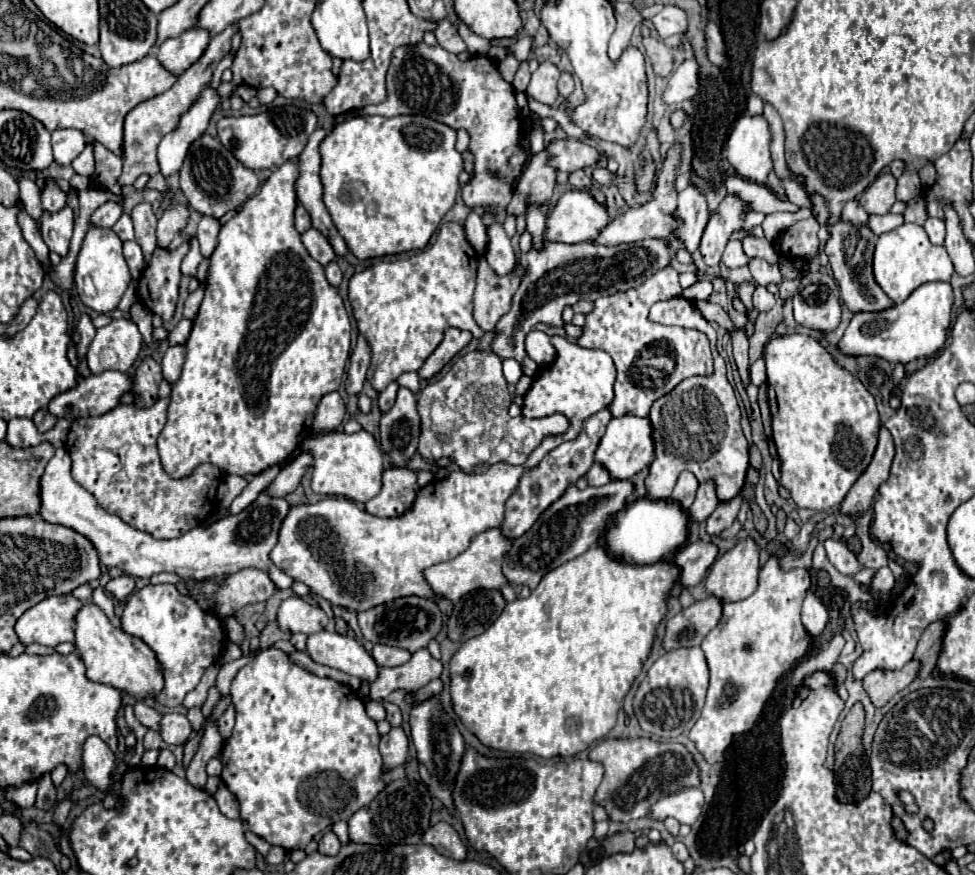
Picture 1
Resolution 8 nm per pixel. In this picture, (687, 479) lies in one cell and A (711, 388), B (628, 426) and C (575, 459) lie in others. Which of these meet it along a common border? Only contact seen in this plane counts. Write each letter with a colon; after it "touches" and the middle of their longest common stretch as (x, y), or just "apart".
A: touches (678, 477)
B: apart
C: apart

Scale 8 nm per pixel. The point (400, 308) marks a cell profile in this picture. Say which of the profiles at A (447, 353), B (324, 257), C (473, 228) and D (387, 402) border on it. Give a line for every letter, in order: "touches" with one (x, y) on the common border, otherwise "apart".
A: touches (442, 339)
B: apart
C: touches (469, 242)
D: touches (387, 386)

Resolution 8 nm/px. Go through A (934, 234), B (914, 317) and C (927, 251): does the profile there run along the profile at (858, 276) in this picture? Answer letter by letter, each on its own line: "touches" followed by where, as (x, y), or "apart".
A: apart
B: touches (874, 311)
C: touches (874, 275)

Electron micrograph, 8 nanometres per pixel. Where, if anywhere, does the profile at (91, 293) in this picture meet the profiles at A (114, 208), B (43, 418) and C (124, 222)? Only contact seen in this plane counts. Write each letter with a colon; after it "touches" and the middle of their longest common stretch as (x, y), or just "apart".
A: touches (100, 226)
B: apart
C: touches (117, 234)

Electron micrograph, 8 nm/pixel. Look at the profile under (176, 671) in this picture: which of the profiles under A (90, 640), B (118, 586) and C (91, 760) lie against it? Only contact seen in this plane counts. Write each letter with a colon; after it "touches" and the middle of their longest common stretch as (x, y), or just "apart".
A: touches (152, 652)
B: touches (131, 592)
C: apart

